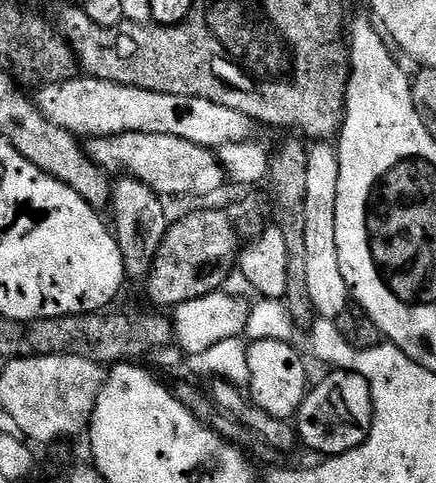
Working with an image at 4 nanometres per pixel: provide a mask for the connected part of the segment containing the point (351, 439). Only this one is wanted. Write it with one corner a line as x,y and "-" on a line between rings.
332,370
319,384
308,390
299,407
297,434
300,444
320,451
320,456
330,457
357,449
366,441
373,421
371,386
352,371

